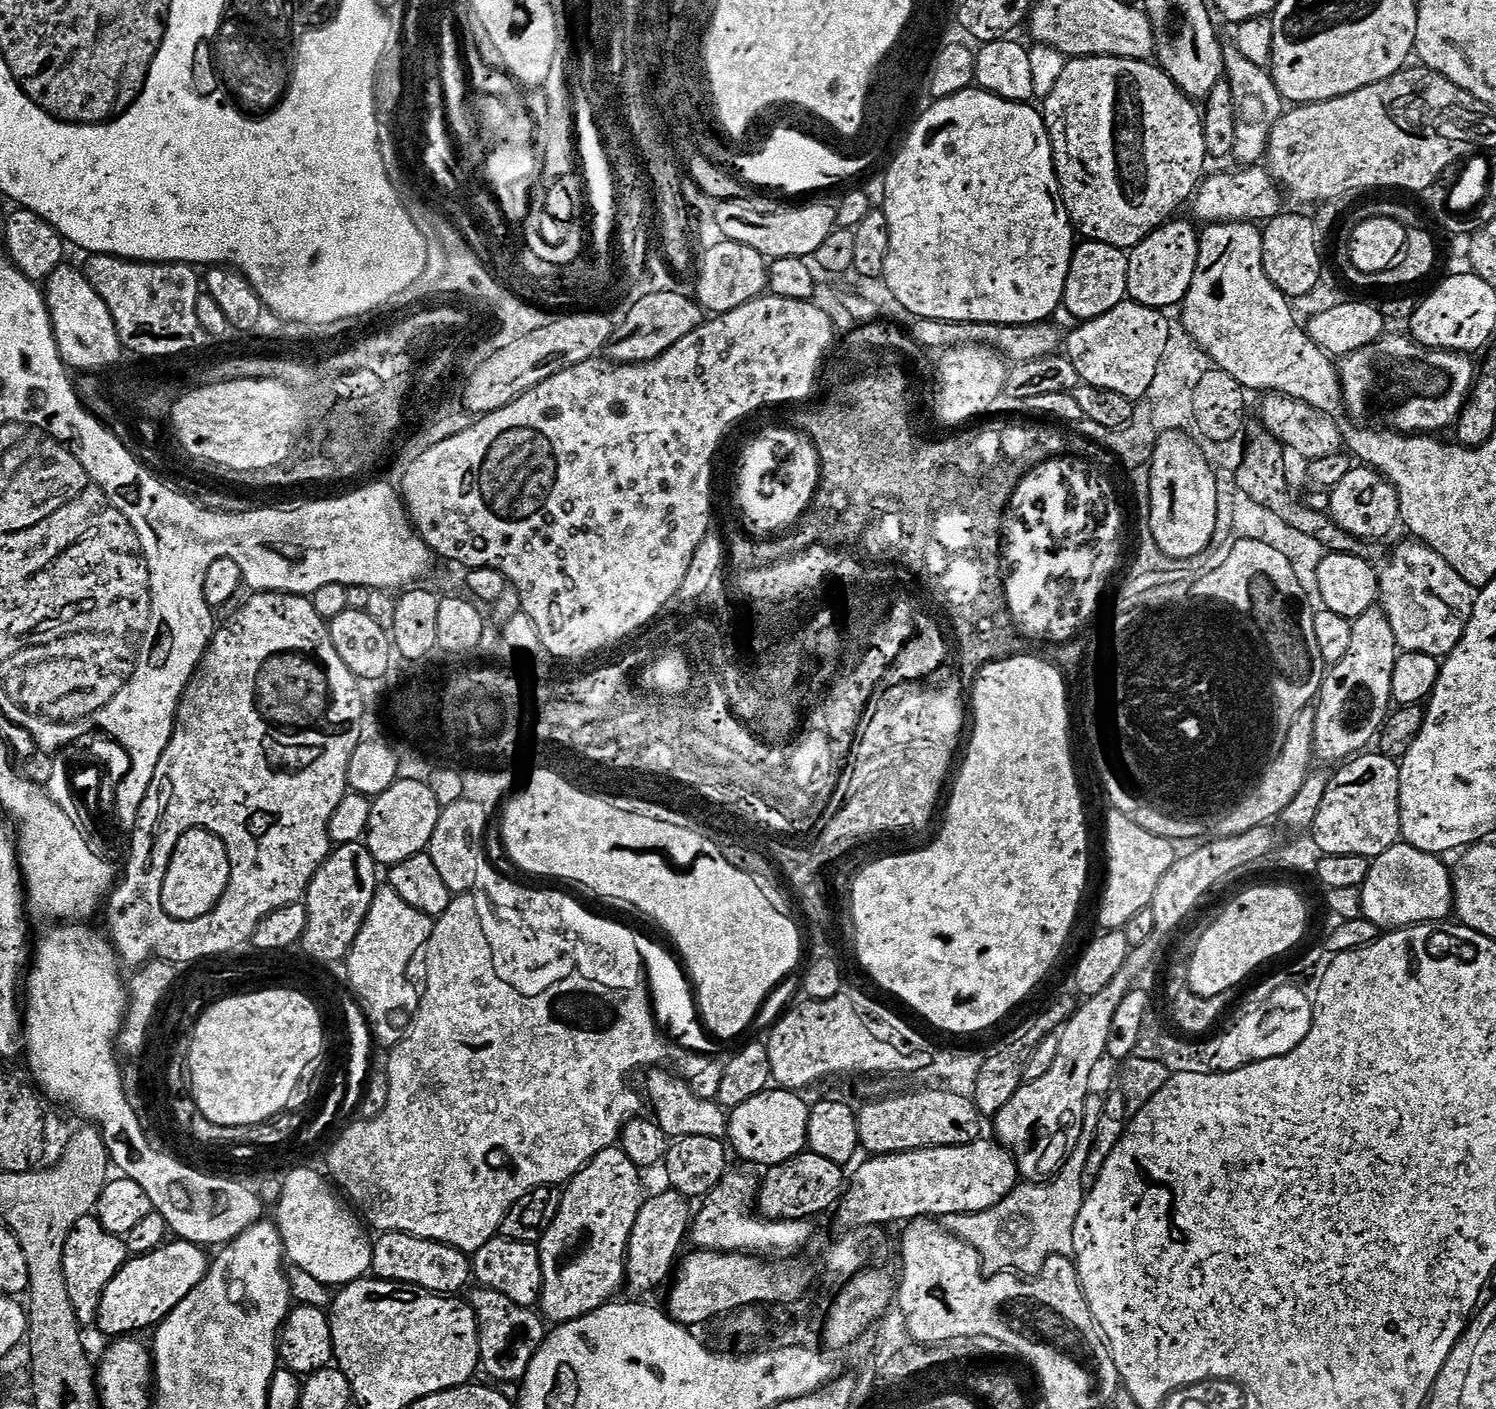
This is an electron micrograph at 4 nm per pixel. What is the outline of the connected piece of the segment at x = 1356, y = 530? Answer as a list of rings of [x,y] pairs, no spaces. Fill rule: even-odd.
[[[1353,466],[1348,474],[1331,489],[1327,511],[1334,522],[1358,539],[1380,542],[1400,524],[1400,503],[1392,483],[1374,468]]]

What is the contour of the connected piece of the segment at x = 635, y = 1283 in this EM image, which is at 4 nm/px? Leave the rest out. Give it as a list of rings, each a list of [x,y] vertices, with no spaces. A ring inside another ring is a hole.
[[[673,1188],[649,1195],[639,1208],[634,1228],[627,1242],[627,1254],[624,1256],[625,1283],[634,1292],[646,1292],[651,1287],[658,1287],[669,1279],[682,1242],[687,1239],[691,1221],[692,1209],[689,1199]]]

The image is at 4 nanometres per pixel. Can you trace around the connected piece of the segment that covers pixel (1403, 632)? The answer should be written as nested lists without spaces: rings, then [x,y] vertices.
[[[1408,538],[1405,544],[1391,550],[1387,562],[1388,565],[1378,572],[1378,604],[1384,609],[1386,618],[1390,618],[1397,649],[1444,659],[1458,646],[1470,622],[1474,599],[1472,585],[1464,581],[1462,574],[1458,574],[1442,554],[1415,538]]]

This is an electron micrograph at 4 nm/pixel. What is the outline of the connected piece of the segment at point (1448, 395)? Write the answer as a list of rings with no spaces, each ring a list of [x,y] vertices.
[[[1385,334],[1370,346],[1362,346],[1354,354],[1343,357],[1339,365],[1340,382],[1347,411],[1351,419],[1364,422],[1371,408],[1381,408],[1388,419],[1387,427],[1393,432],[1405,434],[1440,434],[1443,428],[1451,429],[1472,394],[1472,386],[1478,379],[1478,371],[1472,365],[1473,357],[1463,352],[1443,352],[1440,348],[1427,348],[1411,335]]]

